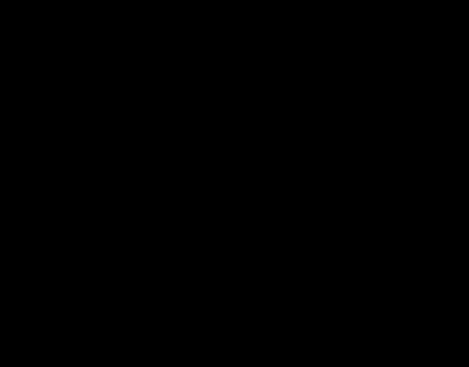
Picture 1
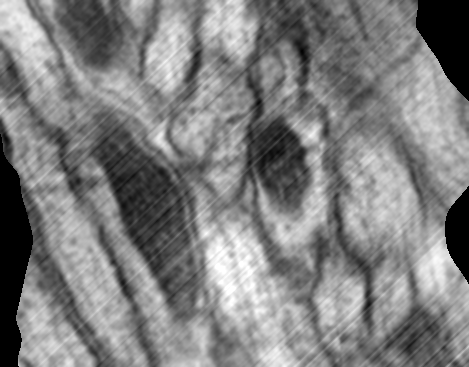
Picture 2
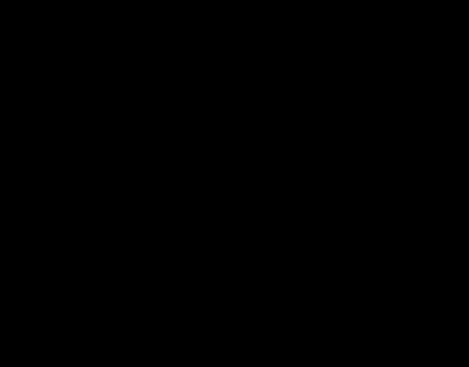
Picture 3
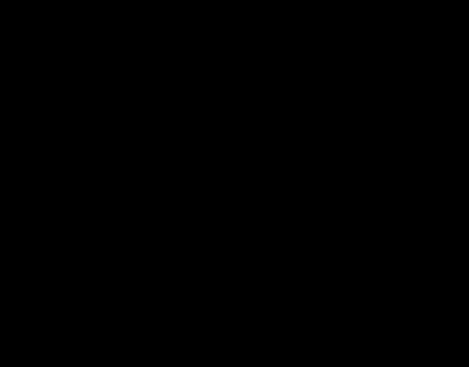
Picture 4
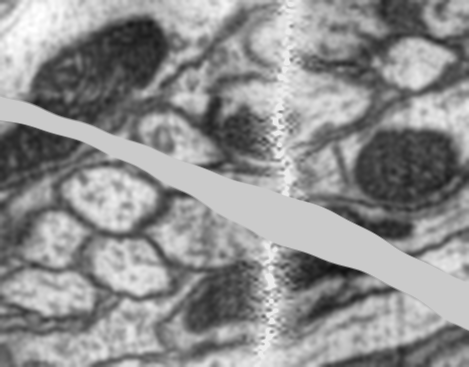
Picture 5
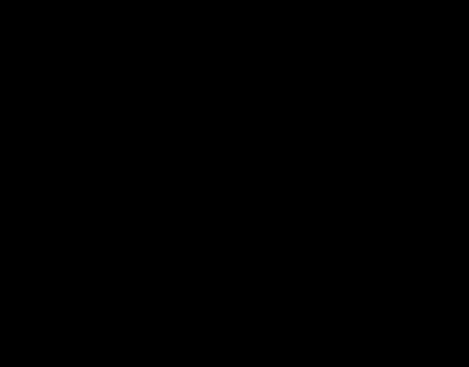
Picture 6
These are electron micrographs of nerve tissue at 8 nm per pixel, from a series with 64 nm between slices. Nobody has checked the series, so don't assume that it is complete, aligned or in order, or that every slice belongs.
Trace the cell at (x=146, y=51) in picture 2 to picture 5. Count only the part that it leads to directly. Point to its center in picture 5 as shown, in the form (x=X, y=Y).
(x=135, y=266)

